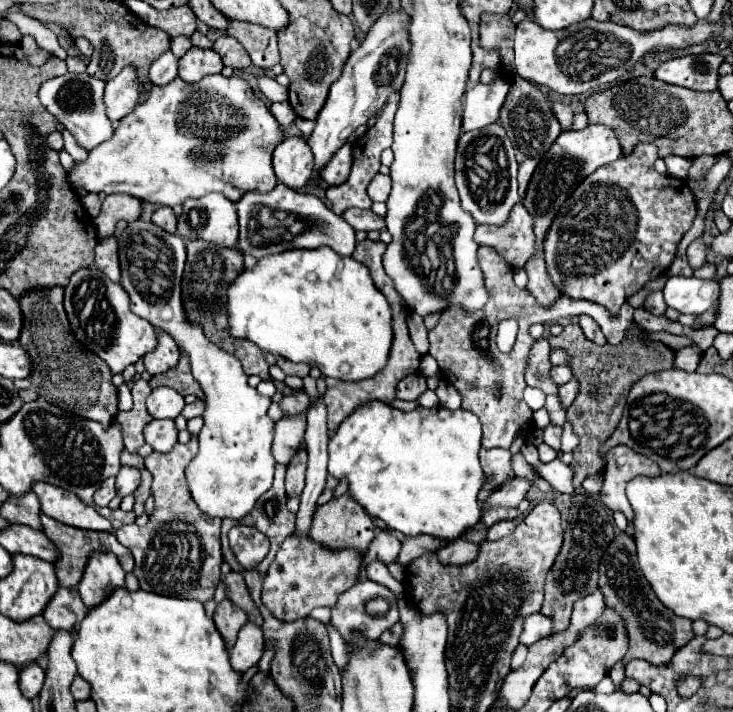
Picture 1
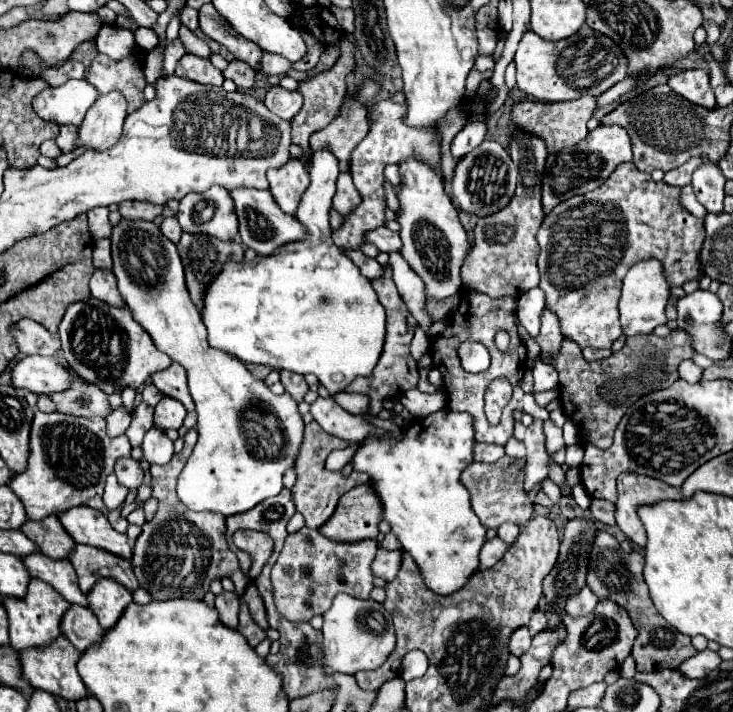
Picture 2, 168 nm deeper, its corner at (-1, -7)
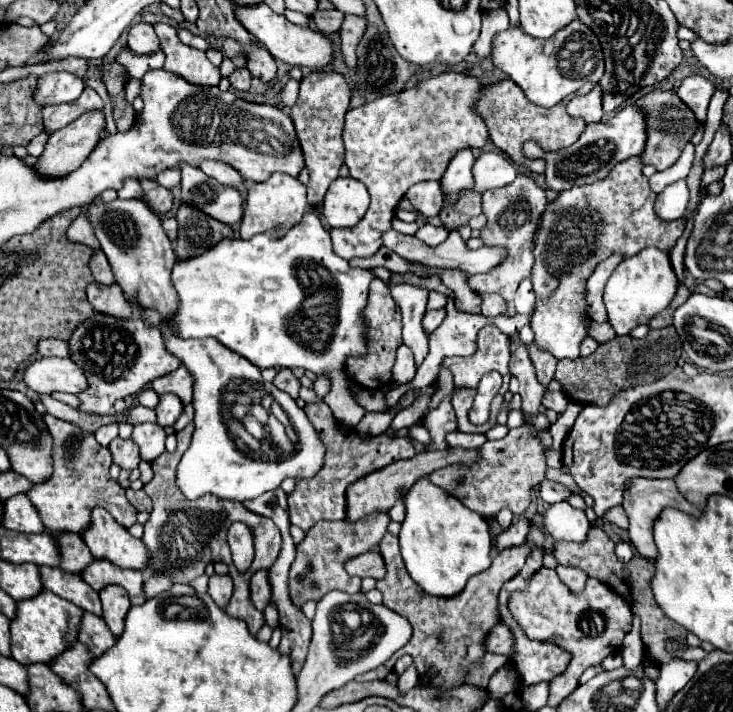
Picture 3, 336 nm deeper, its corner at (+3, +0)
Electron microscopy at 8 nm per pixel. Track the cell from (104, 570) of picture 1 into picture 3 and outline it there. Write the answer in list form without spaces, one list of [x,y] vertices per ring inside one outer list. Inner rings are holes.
[[[109,586],[99,592],[101,604],[103,604],[103,620],[109,626],[109,630],[119,636],[125,626],[125,614],[131,608],[129,596],[125,588],[121,586]]]

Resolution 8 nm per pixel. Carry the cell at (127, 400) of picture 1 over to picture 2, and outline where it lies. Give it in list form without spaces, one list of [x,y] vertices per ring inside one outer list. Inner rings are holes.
[[[119,407],[117,411],[113,411],[113,415],[105,417],[105,421],[107,421],[107,435],[109,437],[119,437],[127,431],[127,427],[131,423],[131,415],[127,415],[123,411],[123,407]]]

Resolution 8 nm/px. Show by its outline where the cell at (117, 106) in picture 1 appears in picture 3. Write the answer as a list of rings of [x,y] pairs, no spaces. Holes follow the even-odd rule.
[[[103,110],[83,112],[75,122],[71,122],[69,126],[65,126],[65,128],[61,128],[61,130],[57,130],[57,132],[51,134],[51,138],[47,140],[47,146],[45,146],[43,154],[39,156],[39,162],[35,164],[35,168],[43,176],[65,176],[65,174],[71,174],[93,152],[93,148],[101,140],[99,134],[103,130],[107,130],[107,118],[105,118],[105,112]]]

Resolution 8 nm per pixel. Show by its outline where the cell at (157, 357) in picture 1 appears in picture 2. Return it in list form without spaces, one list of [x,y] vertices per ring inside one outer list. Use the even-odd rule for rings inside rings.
[[[173,363],[169,369],[159,371],[157,375],[151,377],[151,381],[153,381],[153,385],[155,385],[165,397],[173,397],[173,399],[181,401],[187,411],[193,411],[193,409],[195,409],[193,399],[191,399],[189,389],[187,389],[185,369],[183,369],[179,363]]]

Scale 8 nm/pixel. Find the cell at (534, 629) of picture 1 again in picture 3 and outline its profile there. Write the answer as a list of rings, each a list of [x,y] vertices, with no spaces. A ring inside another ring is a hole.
[[[497,624],[497,628],[493,628],[487,636],[487,652],[495,652],[495,654],[503,654],[503,656],[511,656],[513,654],[513,632],[511,628],[505,628],[505,624]]]

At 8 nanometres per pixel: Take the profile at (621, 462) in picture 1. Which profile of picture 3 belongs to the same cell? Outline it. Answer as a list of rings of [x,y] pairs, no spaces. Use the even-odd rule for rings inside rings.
[[[633,478],[629,480],[627,488],[625,488],[627,494],[623,494],[623,508],[625,508],[625,514],[629,518],[629,538],[633,542],[633,546],[637,548],[637,552],[649,560],[657,558],[657,548],[655,548],[655,542],[653,542],[653,520],[659,516],[659,512],[667,506],[673,506],[673,508],[679,508],[687,514],[695,514],[699,516],[699,508],[695,508],[691,502],[687,502],[683,498],[683,494],[677,490],[675,486],[675,480],[649,480],[649,478]]]

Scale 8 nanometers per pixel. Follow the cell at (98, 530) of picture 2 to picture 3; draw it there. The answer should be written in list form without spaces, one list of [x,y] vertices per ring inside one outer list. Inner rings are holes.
[[[93,508],[89,526],[81,532],[81,538],[95,558],[105,558],[121,568],[141,570],[147,566],[149,554],[145,544],[117,524],[107,510]]]

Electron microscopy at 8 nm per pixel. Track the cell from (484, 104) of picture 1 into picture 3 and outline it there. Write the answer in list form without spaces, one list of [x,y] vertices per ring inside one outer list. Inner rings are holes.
[[[463,148],[461,152],[457,152],[457,156],[449,162],[449,168],[445,170],[443,178],[441,178],[441,188],[443,192],[449,196],[451,202],[455,202],[455,198],[463,192],[469,190],[473,186],[473,174],[471,174],[471,166],[473,166],[473,150],[471,148]]]

